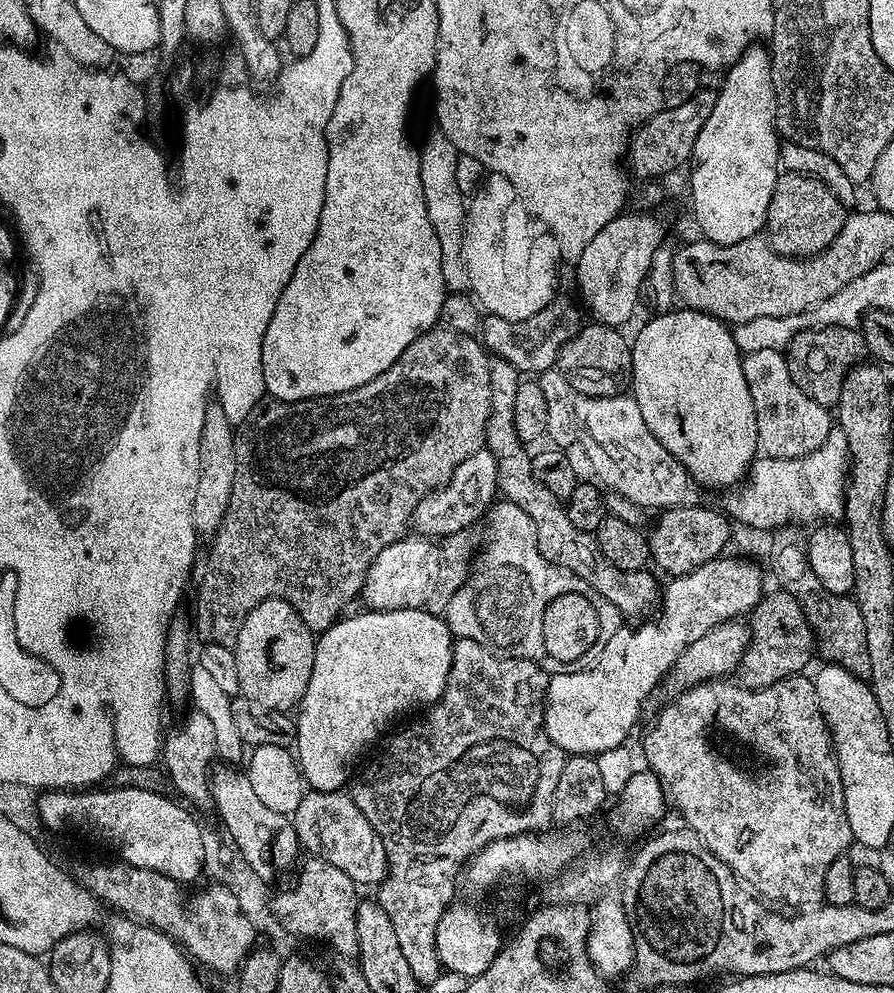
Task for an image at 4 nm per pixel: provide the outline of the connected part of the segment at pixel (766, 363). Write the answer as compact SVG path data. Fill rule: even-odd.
M779 348L750 352L742 359L742 370L746 378L746 386L750 386L750 398L754 398L754 414L760 421L760 433L756 439L759 451L763 455L769 456L771 460L793 460L818 450L822 446L822 442L833 432L834 420L833 417L832 420L828 417L829 409L806 398L806 394L802 394L802 390L798 390L798 386L790 374L787 355Z

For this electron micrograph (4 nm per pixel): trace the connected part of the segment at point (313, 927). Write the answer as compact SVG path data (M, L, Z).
M315 858L305 859L305 864L299 865L300 877L296 880L293 888L285 892L278 891L271 897L271 913L275 923L288 928L292 936L325 936L334 947L340 951L339 955L344 958L358 957L358 922L356 921L356 906L358 903L358 886L338 866L330 866L330 862L317 860Z

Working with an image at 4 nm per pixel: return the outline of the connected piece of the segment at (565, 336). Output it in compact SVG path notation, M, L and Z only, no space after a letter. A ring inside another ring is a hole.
M557 294L546 306L542 306L542 310L538 310L538 314L525 320L507 320L491 314L485 315L478 333L479 339L495 359L510 362L510 366L517 368L521 374L547 372L559 361L562 346L566 346L570 338L577 336L582 327L581 309L577 301L573 300Z

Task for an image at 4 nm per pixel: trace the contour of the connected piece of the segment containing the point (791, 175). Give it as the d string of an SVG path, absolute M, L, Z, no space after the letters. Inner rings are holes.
M784 172L776 180L774 194L770 198L770 210L768 211L768 222L766 225L766 239L768 245L775 252L783 256L794 256L803 258L805 256L816 256L838 238L846 219L846 205L832 193L820 180L809 176L800 176L797 172Z

